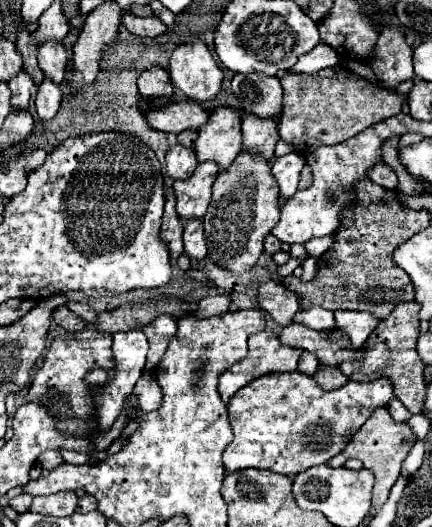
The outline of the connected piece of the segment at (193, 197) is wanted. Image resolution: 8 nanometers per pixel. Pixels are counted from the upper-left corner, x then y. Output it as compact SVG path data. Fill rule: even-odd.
M204 161L204 165L198 165L192 177L184 181L174 181L176 191L176 211L182 219L192 217L204 217L206 207L210 205L212 185L216 181L220 167L212 165L212 161Z

